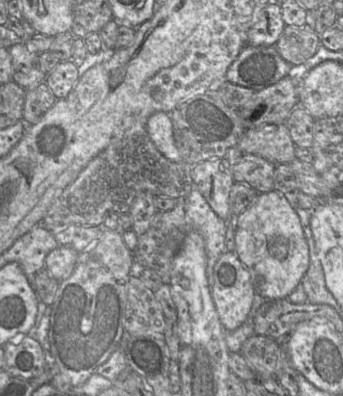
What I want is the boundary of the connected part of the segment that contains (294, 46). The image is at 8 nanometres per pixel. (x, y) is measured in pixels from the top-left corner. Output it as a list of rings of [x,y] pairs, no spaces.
[[[305,24],[302,26],[285,25],[275,46],[284,60],[296,67],[313,57],[320,45],[318,33]]]

